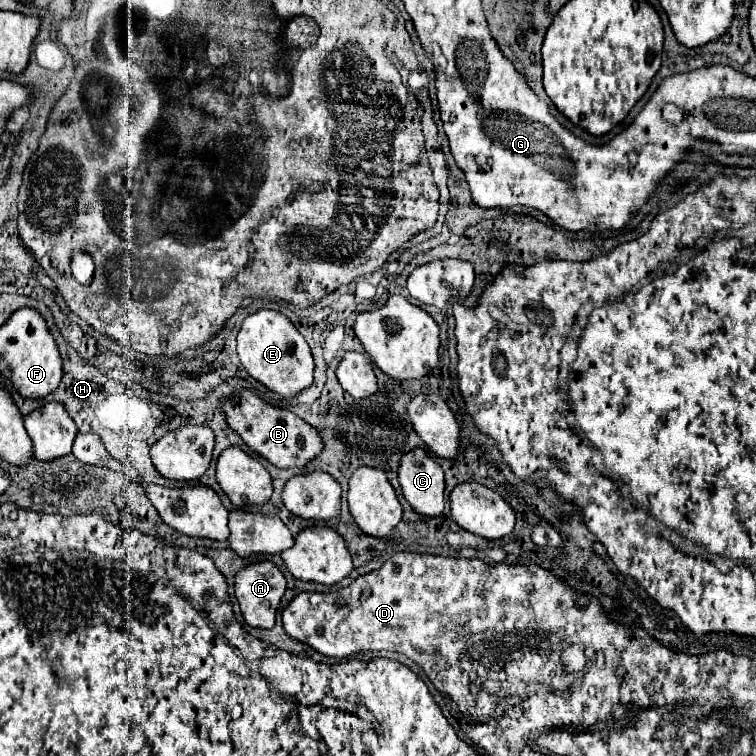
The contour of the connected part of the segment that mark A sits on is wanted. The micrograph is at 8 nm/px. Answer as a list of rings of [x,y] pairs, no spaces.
[[[272,561],[250,563],[236,573],[234,593],[236,593],[236,599],[238,599],[238,605],[240,605],[244,619],[252,627],[260,627],[260,629],[274,627],[276,611],[278,611],[278,605],[280,605],[284,591],[286,591],[286,577],[282,575],[282,571]]]

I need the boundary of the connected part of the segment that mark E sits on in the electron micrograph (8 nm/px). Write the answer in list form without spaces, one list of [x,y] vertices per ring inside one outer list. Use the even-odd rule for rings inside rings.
[[[260,309],[242,321],[238,331],[238,355],[250,377],[282,397],[292,397],[312,385],[314,361],[308,343],[294,323],[280,311]]]

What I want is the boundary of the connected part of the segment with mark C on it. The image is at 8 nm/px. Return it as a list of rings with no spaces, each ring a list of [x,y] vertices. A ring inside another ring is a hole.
[[[412,449],[400,459],[398,483],[410,507],[424,517],[438,517],[444,509],[444,471],[424,451]]]

